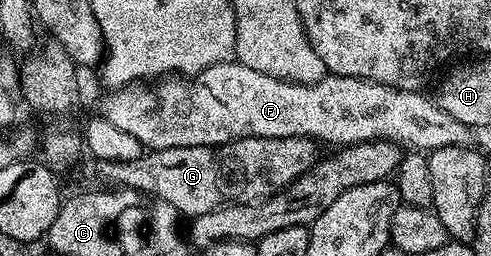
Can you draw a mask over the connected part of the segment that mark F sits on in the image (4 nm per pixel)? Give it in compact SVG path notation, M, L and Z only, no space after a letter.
M230 59L218 65L207 67L203 72L194 73L188 79L178 79L176 76L169 75L164 79L158 80L156 83L134 83L126 85L123 89L114 89L106 92L106 94L106 97L101 101L100 116L105 117L107 123L111 123L111 127L119 127L119 131L127 131L127 135L135 135L135 139L139 139L142 147L149 151L166 149L167 147L226 145L232 141L247 139L248 137L308 137L317 143L326 141L327 144L333 145L329 147L344 147L354 145L355 143L367 143L368 141L390 141L396 145L408 147L413 151L432 151L439 147L472 146L474 144L473 136L475 136L471 126L467 123L459 123L459 119L454 119L452 115L447 115L447 111L443 111L443 107L437 104L432 96L424 97L424 92L421 91L392 89L374 81L365 81L362 77L335 77L332 75L327 75L322 81L314 85L300 85L299 83L275 79L271 75L263 75L263 71L251 71L251 67L242 65L236 59Z

